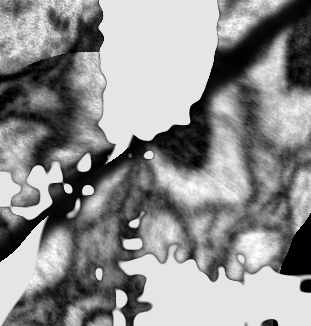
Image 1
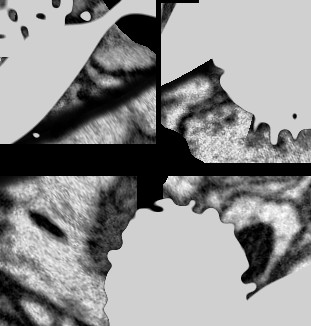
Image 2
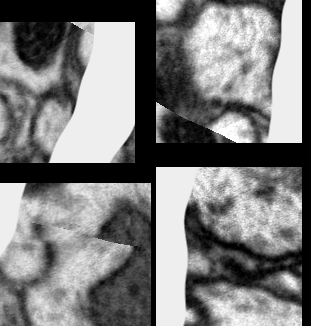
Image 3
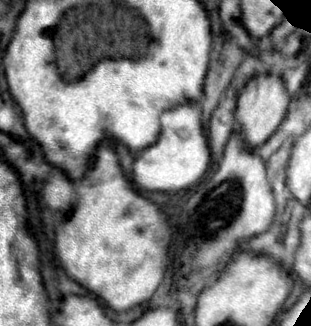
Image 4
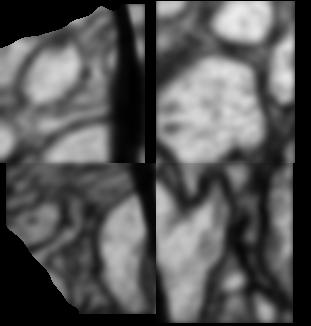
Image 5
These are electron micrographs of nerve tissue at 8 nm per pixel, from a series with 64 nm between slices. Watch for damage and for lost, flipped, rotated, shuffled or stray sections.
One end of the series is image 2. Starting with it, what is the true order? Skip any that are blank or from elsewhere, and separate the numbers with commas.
2, 1, 3, 5, 4

